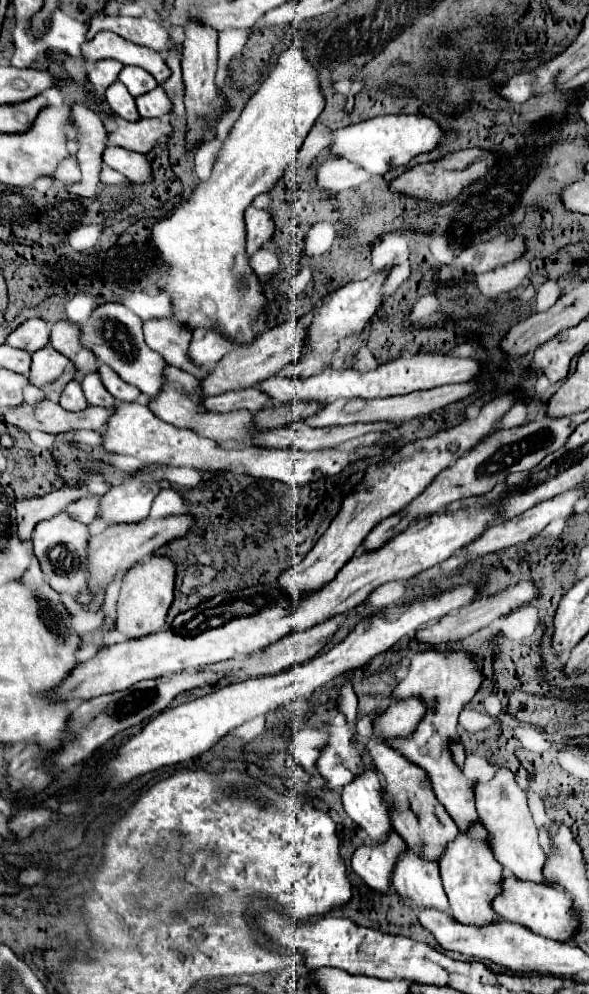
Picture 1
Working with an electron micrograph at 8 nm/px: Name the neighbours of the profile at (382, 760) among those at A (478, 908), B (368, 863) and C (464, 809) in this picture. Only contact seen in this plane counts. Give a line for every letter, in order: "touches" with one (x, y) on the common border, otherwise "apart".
A: touches (446, 848)
B: touches (401, 838)
C: touches (428, 780)

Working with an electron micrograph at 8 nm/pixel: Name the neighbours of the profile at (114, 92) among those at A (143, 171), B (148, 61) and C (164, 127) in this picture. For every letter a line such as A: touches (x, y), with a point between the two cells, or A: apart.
A: apart
B: apart
C: touches (125, 118)

